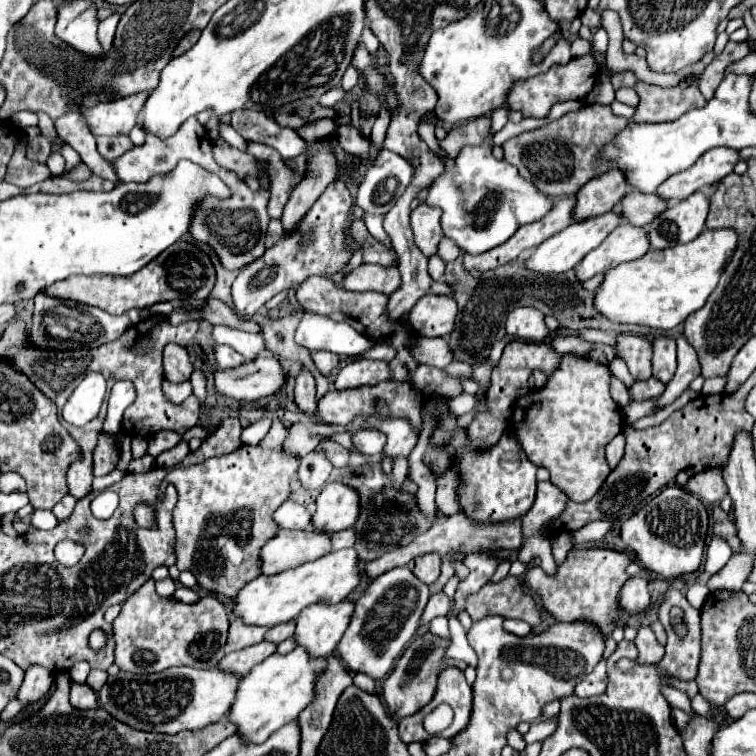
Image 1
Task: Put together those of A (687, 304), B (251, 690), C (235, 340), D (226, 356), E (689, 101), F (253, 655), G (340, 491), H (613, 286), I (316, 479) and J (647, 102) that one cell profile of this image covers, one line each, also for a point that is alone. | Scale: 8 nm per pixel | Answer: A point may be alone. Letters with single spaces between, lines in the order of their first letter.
A H
B
C
D
E J
F
G
I

